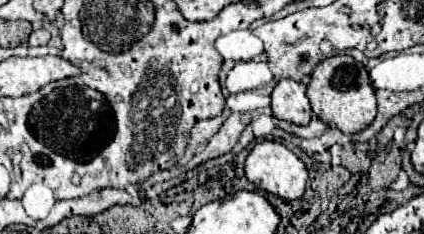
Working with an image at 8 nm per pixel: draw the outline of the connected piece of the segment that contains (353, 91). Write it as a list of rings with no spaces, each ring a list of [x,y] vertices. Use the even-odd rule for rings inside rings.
[[[346,54],[330,56],[314,68],[312,80],[308,84],[308,98],[316,118],[326,124],[338,126],[338,130],[342,130],[344,134],[362,132],[374,122],[376,116],[376,94],[370,86],[370,76],[360,62]]]

